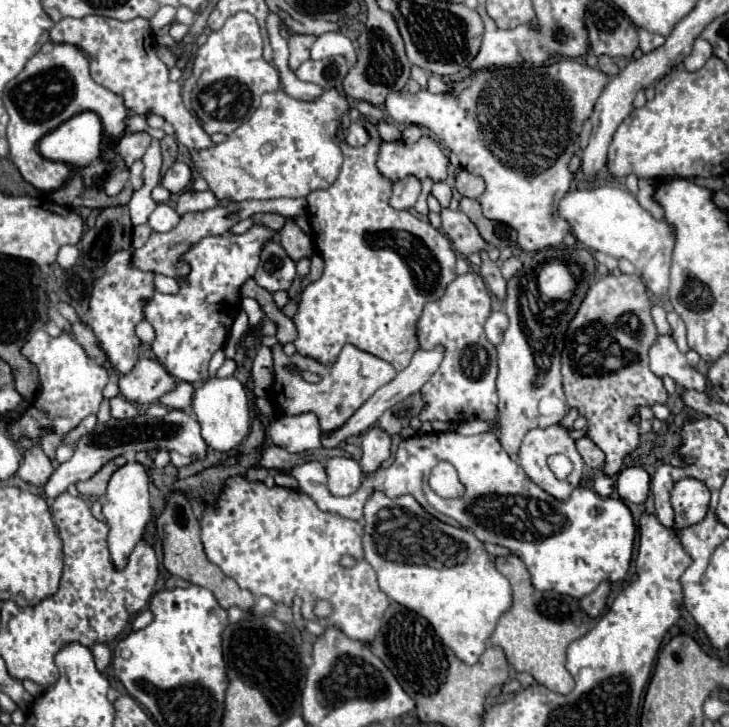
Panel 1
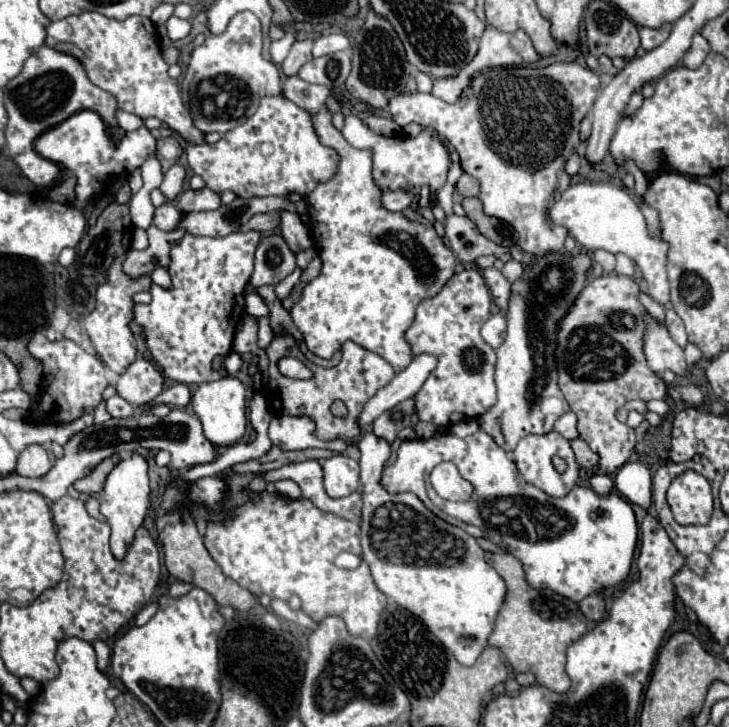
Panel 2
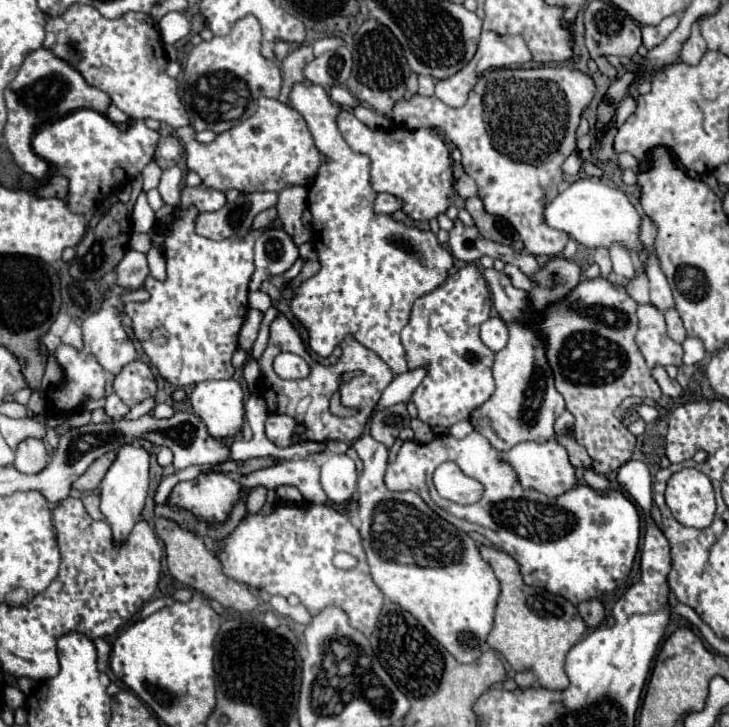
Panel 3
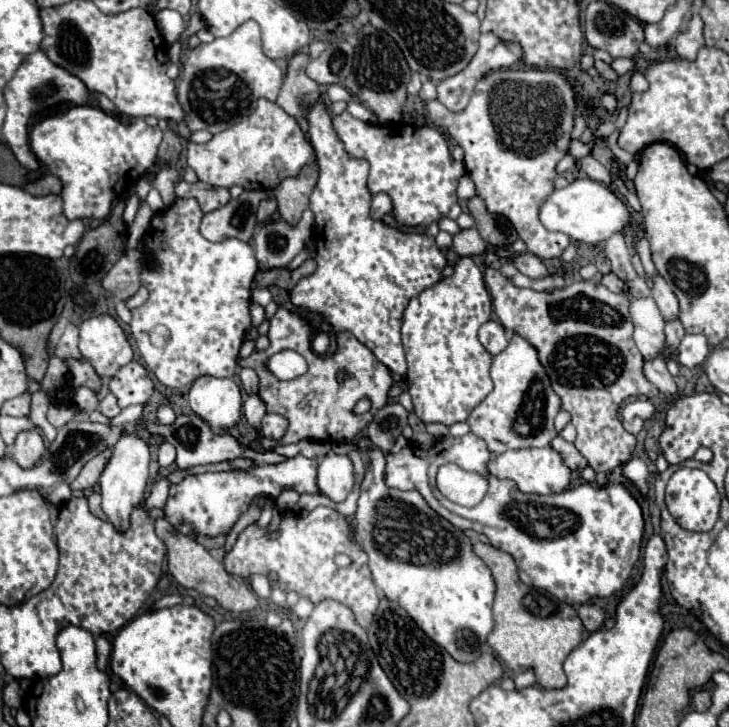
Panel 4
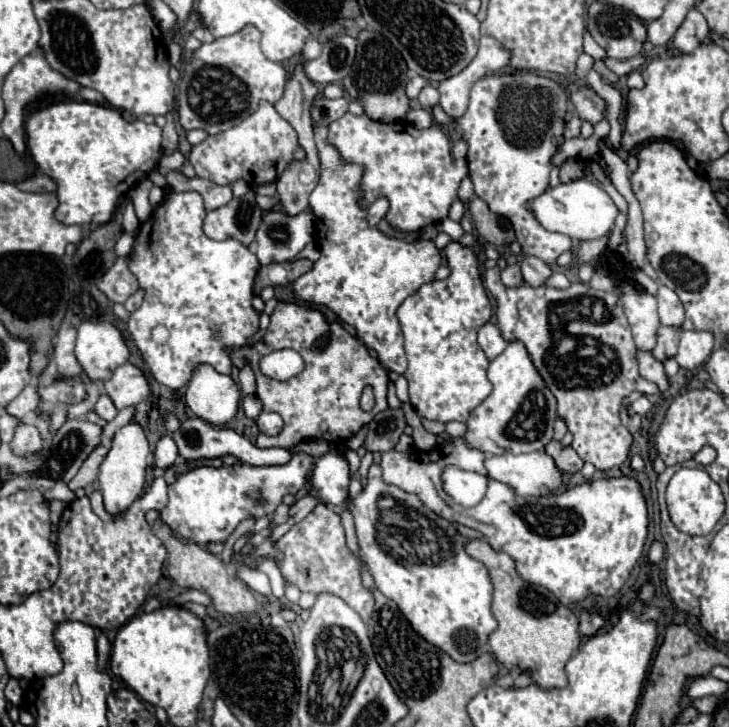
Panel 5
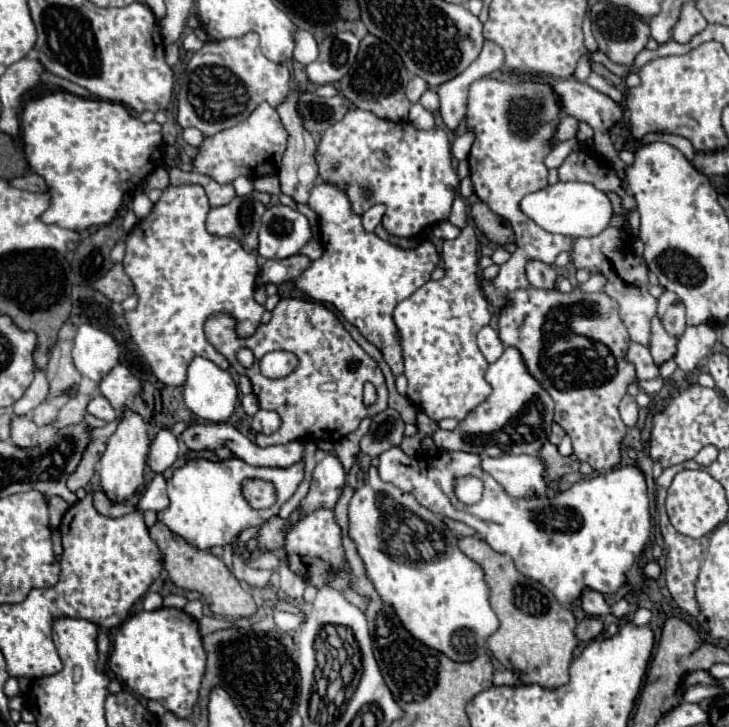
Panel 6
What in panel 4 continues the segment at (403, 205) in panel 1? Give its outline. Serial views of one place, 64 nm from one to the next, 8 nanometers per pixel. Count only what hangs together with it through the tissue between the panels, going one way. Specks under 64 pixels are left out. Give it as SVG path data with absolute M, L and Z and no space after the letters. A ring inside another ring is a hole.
M376 194L374 200L372 200L370 214L372 214L374 220L378 220L378 218L382 218L384 214L392 212L392 208L394 208L394 206L392 206L392 200L388 198L388 194Z

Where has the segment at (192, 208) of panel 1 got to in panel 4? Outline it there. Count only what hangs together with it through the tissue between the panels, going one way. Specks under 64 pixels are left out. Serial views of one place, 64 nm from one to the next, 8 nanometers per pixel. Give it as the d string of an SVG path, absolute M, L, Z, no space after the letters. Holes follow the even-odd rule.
M180 180L176 184L176 194L180 198L196 198L202 212L212 212L212 210L224 206L230 200L230 192L226 188L214 188L206 182L188 184L188 182Z

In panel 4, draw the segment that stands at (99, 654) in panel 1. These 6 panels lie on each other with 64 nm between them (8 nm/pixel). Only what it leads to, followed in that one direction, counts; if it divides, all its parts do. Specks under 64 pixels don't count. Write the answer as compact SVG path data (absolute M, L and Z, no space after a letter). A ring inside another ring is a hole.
M96 636L96 654L98 654L98 668L106 670L110 658L110 642L104 636Z

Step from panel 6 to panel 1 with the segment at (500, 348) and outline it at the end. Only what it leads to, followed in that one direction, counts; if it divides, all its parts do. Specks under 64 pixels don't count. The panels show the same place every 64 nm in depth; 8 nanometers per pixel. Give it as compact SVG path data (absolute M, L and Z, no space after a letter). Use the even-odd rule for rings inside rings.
M492 312L484 324L484 332L494 346L498 346L502 342L506 328L508 328L508 316L504 312Z

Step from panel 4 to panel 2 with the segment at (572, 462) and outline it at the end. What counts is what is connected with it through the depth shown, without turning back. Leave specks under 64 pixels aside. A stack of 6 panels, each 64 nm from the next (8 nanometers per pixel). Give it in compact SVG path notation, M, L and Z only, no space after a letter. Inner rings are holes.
M582 438L572 440L572 448L574 448L576 460L582 468L586 468L586 470L596 470L598 468L598 454L592 452L590 446Z

